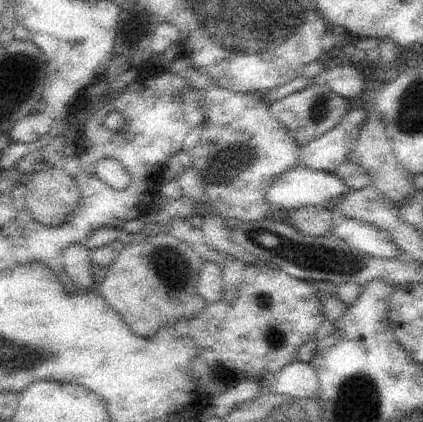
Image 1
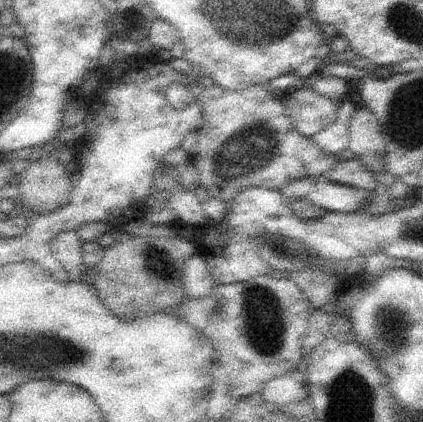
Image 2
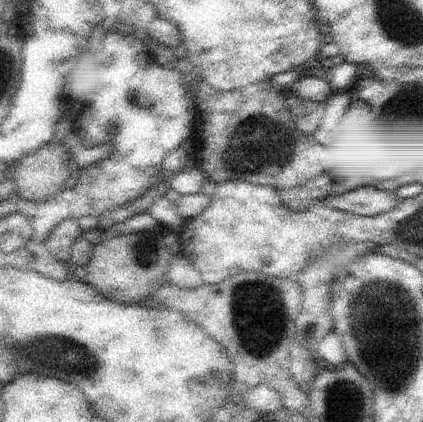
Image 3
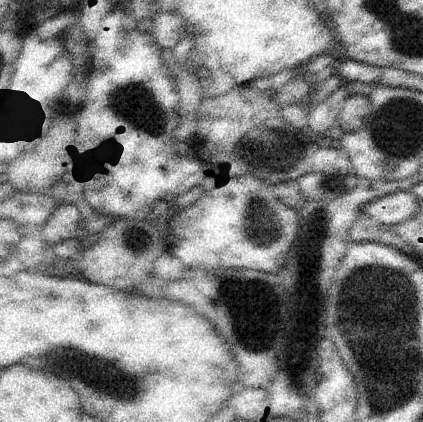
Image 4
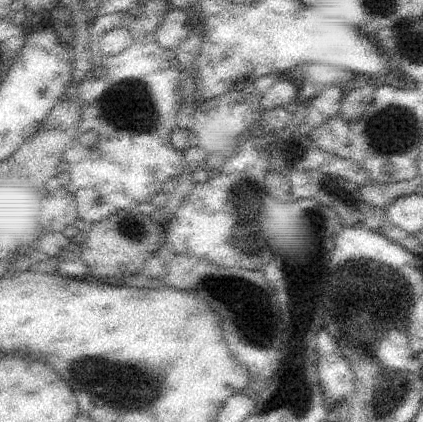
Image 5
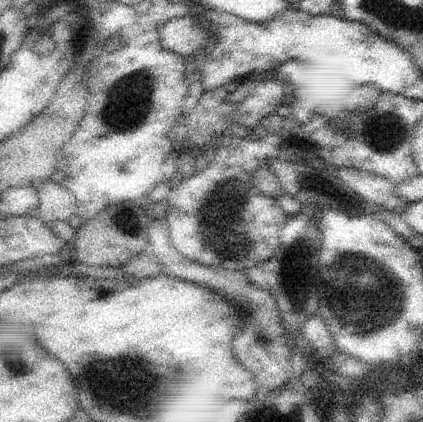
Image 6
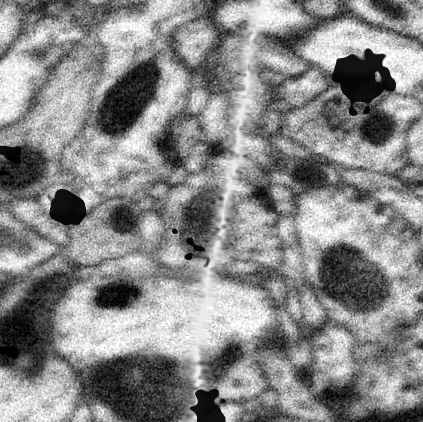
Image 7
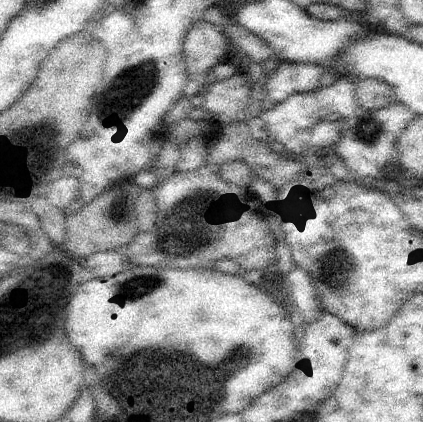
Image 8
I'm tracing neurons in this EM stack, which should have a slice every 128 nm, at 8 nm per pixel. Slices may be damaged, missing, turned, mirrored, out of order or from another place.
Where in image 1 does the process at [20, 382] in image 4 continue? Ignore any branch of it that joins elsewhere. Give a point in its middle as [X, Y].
[55, 419]

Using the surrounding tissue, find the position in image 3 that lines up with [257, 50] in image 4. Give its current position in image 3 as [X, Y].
[257, 50]

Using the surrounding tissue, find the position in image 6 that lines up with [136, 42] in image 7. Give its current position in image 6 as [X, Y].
[137, 38]

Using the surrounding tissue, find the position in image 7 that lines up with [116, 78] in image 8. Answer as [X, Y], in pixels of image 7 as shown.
[115, 82]

